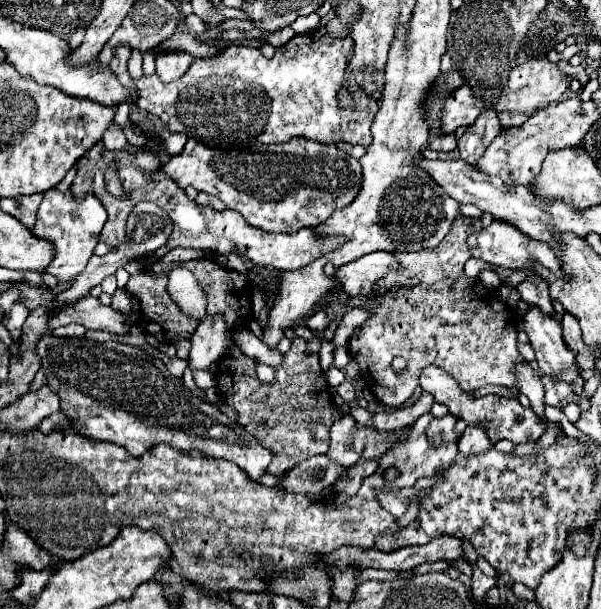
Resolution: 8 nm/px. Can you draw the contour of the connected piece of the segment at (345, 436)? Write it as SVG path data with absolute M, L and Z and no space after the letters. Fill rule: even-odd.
M351 414L343 416L331 426L331 438L329 438L329 456L333 460L339 460L343 466L353 466L361 456L353 450L353 438L355 438L355 428L357 422L353 420Z

